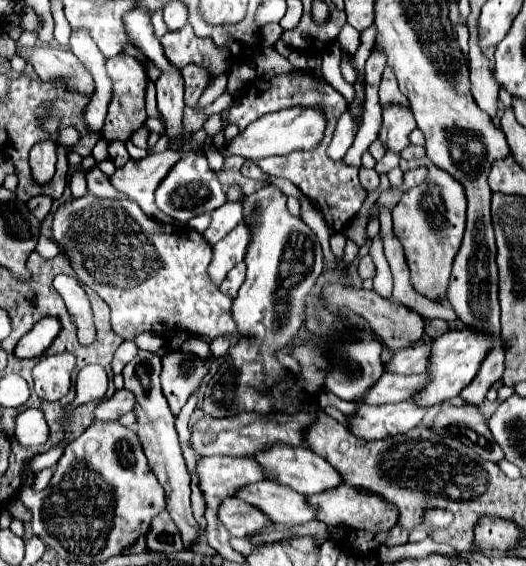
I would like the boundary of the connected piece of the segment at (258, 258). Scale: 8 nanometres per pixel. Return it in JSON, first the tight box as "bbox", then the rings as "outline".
{"bbox":[208,187,324,417],"outline":[[[262,187],[250,197],[242,197],[242,221],[250,231],[250,245],[246,249],[244,263],[248,267],[246,281],[242,283],[238,297],[234,299],[232,317],[238,325],[238,331],[244,335],[228,353],[228,359],[220,365],[220,369],[208,381],[208,407],[212,417],[228,417],[242,411],[256,411],[268,413],[270,411],[270,397],[260,395],[268,391],[270,385],[282,377],[288,369],[276,361],[276,353],[292,343],[300,325],[302,313],[306,305],[306,295],[310,293],[312,285],[316,283],[318,275],[322,275],[324,261],[322,261],[322,247],[316,239],[316,233],[302,221],[290,215],[286,207],[286,195],[276,187]]]}

